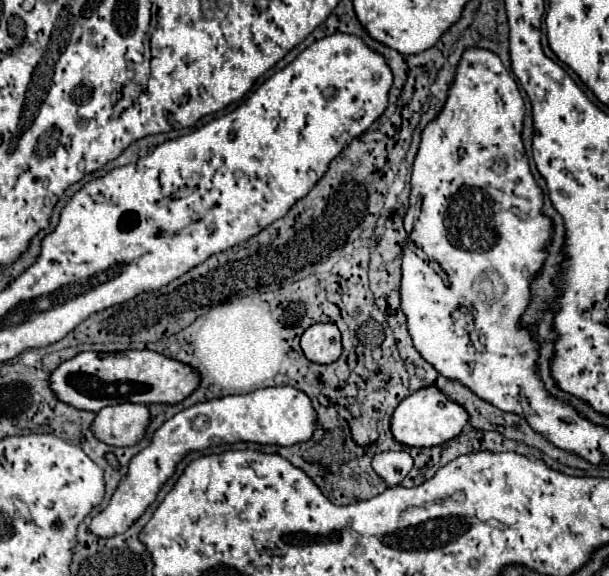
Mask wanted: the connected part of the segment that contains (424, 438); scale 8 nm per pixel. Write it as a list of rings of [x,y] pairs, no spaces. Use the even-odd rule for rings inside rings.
[[[436,387],[420,389],[412,395],[408,395],[394,411],[390,421],[390,431],[394,439],[408,447],[436,447],[450,439],[454,439],[462,427],[468,423],[468,413],[448,397],[440,395]]]

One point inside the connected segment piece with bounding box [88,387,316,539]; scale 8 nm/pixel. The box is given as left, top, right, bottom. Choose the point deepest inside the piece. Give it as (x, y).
(278, 415)

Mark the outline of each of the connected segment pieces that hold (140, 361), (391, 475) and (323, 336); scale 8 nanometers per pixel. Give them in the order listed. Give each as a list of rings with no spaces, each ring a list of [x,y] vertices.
[[[122,351],[122,353],[78,353],[50,373],[52,393],[82,411],[100,411],[116,403],[168,403],[174,405],[188,397],[200,379],[198,373],[174,359],[154,351]]]
[[[386,451],[372,457],[372,469],[388,483],[388,487],[400,485],[400,481],[412,469],[412,457],[406,451]]]
[[[316,323],[302,333],[300,347],[312,363],[334,363],[342,353],[340,331],[334,323]]]

